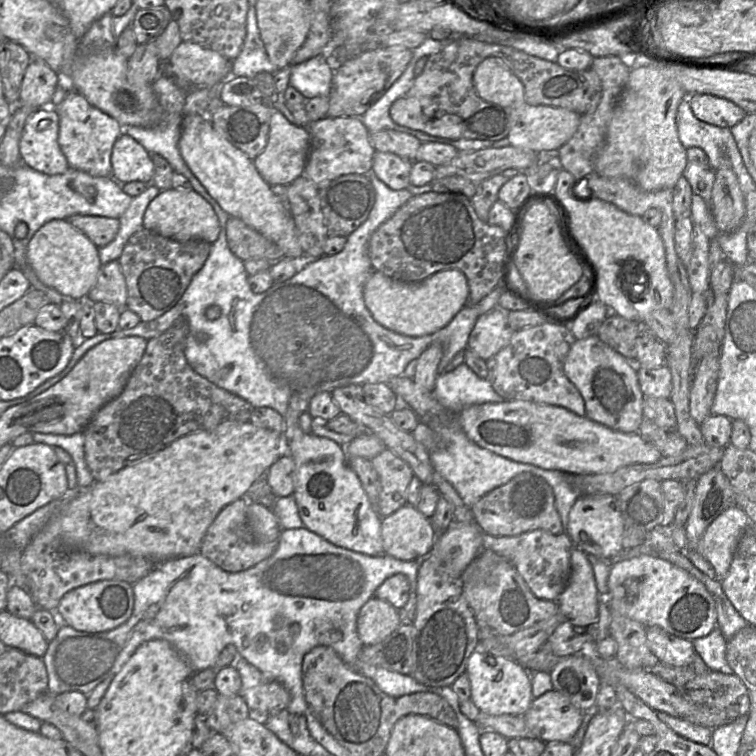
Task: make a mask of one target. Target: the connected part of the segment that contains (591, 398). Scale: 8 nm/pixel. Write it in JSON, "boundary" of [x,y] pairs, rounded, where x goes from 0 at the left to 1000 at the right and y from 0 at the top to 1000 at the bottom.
{"boundary":[[[783,443],[761,450],[746,476],[745,491],[770,522],[775,552],[824,573],[845,570],[853,524],[844,507],[843,491],[828,474]]]}

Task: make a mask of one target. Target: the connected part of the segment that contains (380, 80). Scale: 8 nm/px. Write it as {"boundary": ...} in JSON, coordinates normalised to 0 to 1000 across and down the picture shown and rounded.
{"boundary":[[[501,62],[440,85],[433,153],[478,155],[534,95],[545,77],[545,66],[536,62]]]}

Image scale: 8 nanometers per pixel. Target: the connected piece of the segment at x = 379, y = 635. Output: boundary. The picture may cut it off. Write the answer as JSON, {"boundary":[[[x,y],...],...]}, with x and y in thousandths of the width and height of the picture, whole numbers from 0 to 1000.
{"boundary":[[[497,790],[478,803],[472,816],[472,835],[481,853],[504,849],[530,825],[528,807]]]}

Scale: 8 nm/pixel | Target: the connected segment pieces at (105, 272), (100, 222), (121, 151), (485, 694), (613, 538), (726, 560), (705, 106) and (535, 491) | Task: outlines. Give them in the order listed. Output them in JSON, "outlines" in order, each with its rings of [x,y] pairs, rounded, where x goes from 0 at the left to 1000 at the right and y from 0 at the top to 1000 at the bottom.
{"outlines":[[[[157,344],[134,352],[126,377],[112,396],[119,402],[142,399],[160,410],[168,405],[168,378]]],[[[97,284],[89,290],[102,304],[114,311],[128,328],[143,324],[153,313],[159,294],[155,288]]],[[[164,173],[149,192],[148,234],[161,246],[175,239],[201,243],[204,218],[200,204]]],[[[626,861],[619,872],[615,892],[622,902],[622,926],[635,942],[648,946],[675,944],[690,947],[705,927],[702,892],[680,872],[646,862]]],[[[807,653],[771,655],[757,669],[750,692],[750,706],[766,728],[803,742],[824,728],[827,693],[815,656]]],[[[970,669],[942,689],[925,714],[921,728],[942,746],[947,766],[954,769],[962,761],[980,709],[991,692],[987,679],[979,671]]],[[[940,124],[910,126],[910,135],[923,159],[954,169],[968,169],[988,151],[971,135]]],[[[700,624],[689,626],[668,642],[648,649],[622,673],[636,702],[652,710],[679,710],[712,700],[733,708],[746,704],[730,644],[716,630]]]]}

